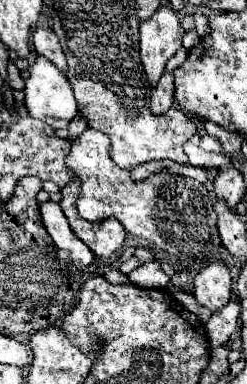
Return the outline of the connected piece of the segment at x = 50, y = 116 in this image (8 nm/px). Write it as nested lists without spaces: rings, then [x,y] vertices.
[[[37,57],[35,65],[29,69],[29,79],[25,81],[25,85],[25,107],[31,117],[47,123],[53,129],[65,129],[71,123],[71,119],[77,117],[77,105],[71,83],[45,57]]]

